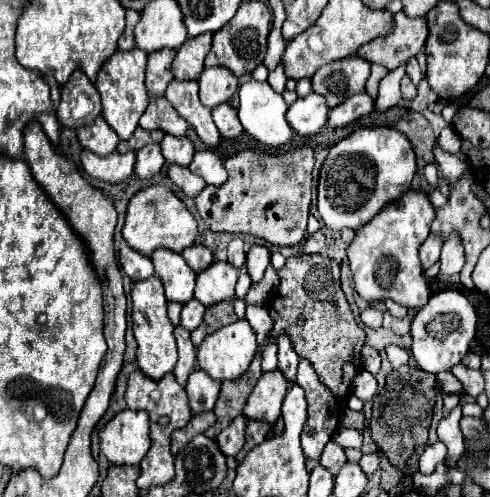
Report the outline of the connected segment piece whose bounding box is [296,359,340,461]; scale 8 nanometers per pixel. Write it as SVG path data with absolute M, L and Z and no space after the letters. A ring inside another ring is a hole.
M300 359L296 383L304 389L308 401L308 421L302 431L302 451L308 459L318 461L324 445L332 439L340 425L340 411L330 389L318 381L308 359Z

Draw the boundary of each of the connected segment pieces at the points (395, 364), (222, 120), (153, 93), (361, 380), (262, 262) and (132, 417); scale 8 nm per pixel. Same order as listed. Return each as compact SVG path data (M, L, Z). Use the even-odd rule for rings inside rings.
M390 347L386 351L386 355L388 355L388 361L390 361L392 369L400 369L402 365L408 363L408 353L404 349L400 349L400 347Z
M230 103L218 105L212 109L212 119L224 139L238 139L242 135L242 125L238 121L238 113Z
M160 49L148 55L148 65L146 65L146 89L150 97L160 97L164 95L168 83L174 79L170 65L174 59L172 49Z
M360 369L360 373L356 375L356 381L352 385L352 393L362 401L370 401L378 393L378 383L366 369Z
M252 245L252 249L248 251L248 273L252 277L252 281L260 281L264 277L266 267L270 265L270 251L262 245Z
M120 411L98 435L102 453L112 465L140 465L152 445L144 411Z

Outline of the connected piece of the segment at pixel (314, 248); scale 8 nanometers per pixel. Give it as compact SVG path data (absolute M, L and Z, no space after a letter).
M318 229L316 233L308 235L302 253L320 253L320 251L324 249L324 245L326 245L326 237L324 237L324 233Z

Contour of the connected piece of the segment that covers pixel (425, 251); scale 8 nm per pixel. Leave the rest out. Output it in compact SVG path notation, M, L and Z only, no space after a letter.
M430 235L426 239L426 243L420 247L420 253L418 253L420 261L422 261L422 271L426 271L428 267L432 267L438 261L440 249L442 249L442 243L434 235Z

